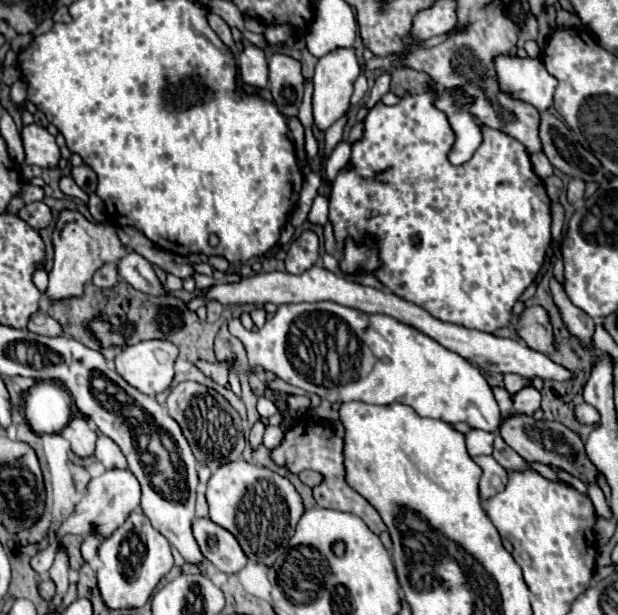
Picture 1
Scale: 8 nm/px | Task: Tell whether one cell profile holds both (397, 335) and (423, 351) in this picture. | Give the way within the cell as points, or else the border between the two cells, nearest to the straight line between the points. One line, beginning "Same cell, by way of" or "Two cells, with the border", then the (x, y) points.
Same cell, by way of (410, 347)

